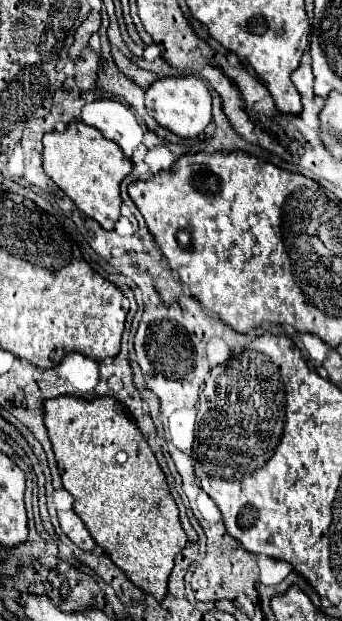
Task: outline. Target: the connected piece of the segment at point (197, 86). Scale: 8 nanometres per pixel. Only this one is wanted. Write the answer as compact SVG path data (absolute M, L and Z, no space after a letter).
M160 77L146 91L146 109L168 131L180 137L196 137L212 119L212 97L198 77Z

